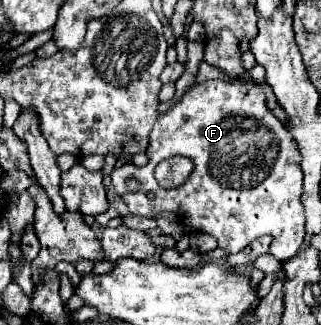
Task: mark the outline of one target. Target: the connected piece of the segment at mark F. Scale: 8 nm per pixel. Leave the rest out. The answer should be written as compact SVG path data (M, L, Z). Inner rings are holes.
M221 30L215 40L207 40L205 46L205 58L211 58L211 64L227 70L229 74L239 74L235 82L225 80L207 80L197 82L185 94L171 102L171 106L165 112L159 112L157 122L151 130L151 142L147 148L149 162L145 166L135 166L133 162L127 162L125 166L119 166L113 170L111 180L115 192L123 198L131 214L145 216L157 220L159 214L171 212L175 214L185 226L189 226L195 232L209 234L217 240L219 248L223 248L227 254L241 252L249 242L253 242L259 236L273 236L281 246L273 246L273 256L279 262L285 262L289 256L295 256L299 250L303 238L305 238L305 212L301 206L301 188L303 188L303 172L299 168L299 152L295 148L293 138L283 128L281 120L277 120L271 110L265 106L265 94L261 92L259 84L253 82L247 72L241 66L241 50L239 42L229 30ZM169 156L187 156L195 164L195 172L179 186L165 190L161 188L155 178L153 170L155 166L169 158ZM133 176L141 182L139 192L127 192L125 180ZM153 192L149 198L147 194Z

